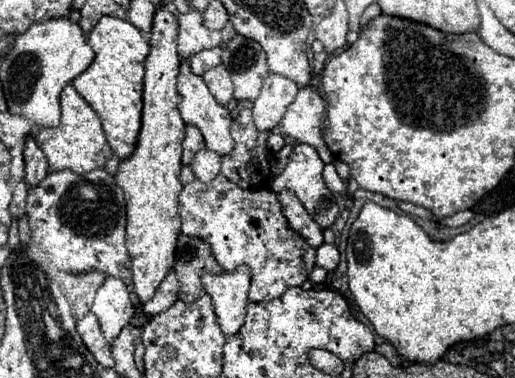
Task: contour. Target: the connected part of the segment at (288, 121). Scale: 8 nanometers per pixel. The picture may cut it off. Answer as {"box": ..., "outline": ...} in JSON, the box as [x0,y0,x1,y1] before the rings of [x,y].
{"box":[282,86,334,162],"outline":[[[306,86],[298,92],[296,100],[288,106],[282,128],[284,134],[294,138],[296,142],[304,142],[314,146],[320,152],[322,162],[334,162],[332,152],[322,140],[322,120],[324,120],[324,100],[316,88]]]}

